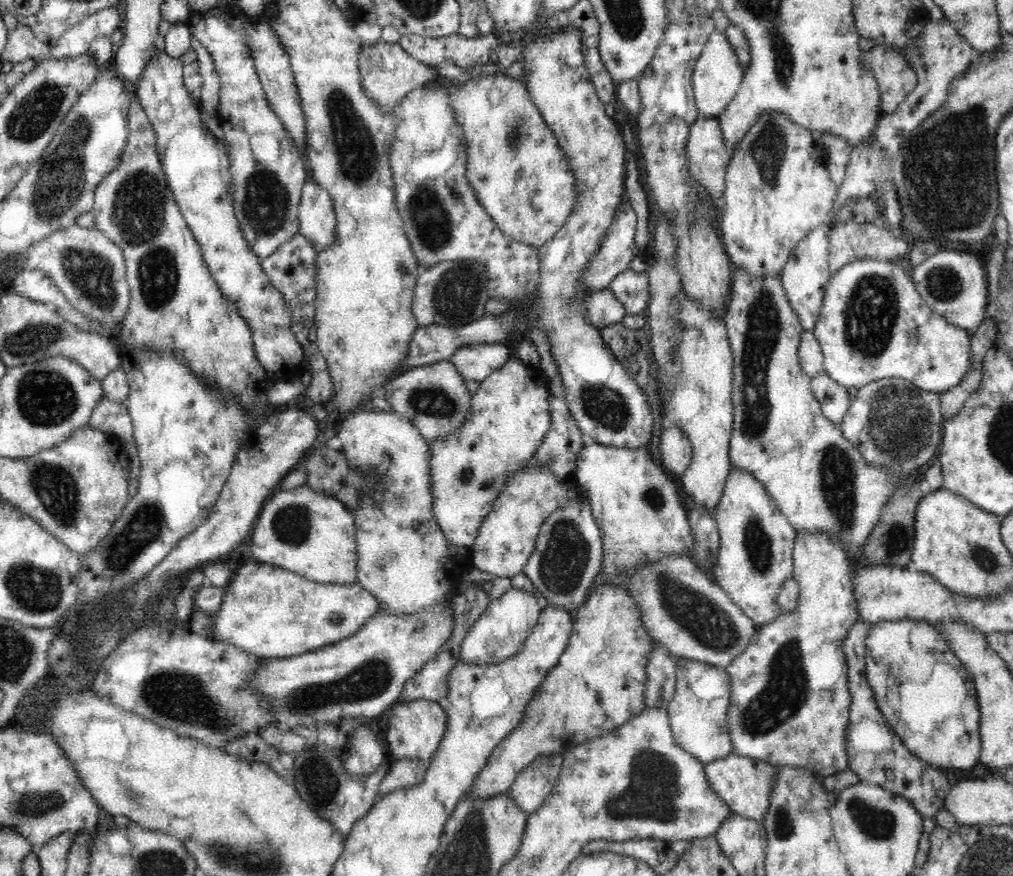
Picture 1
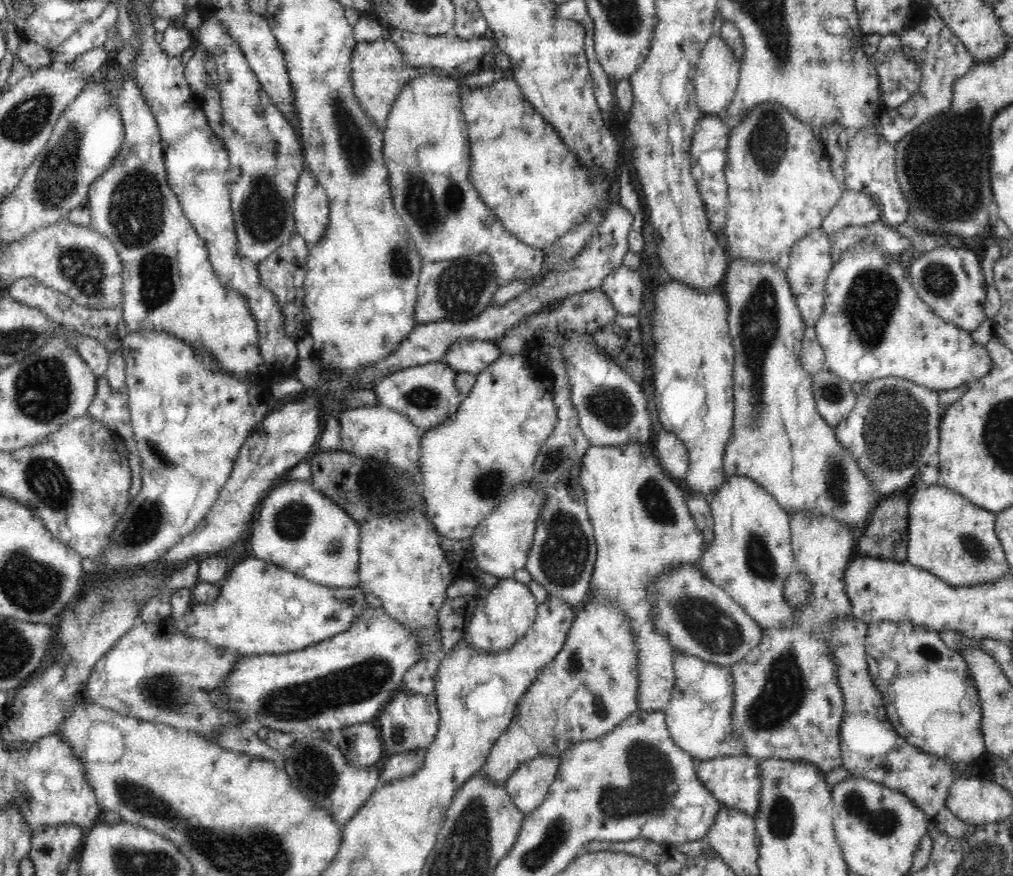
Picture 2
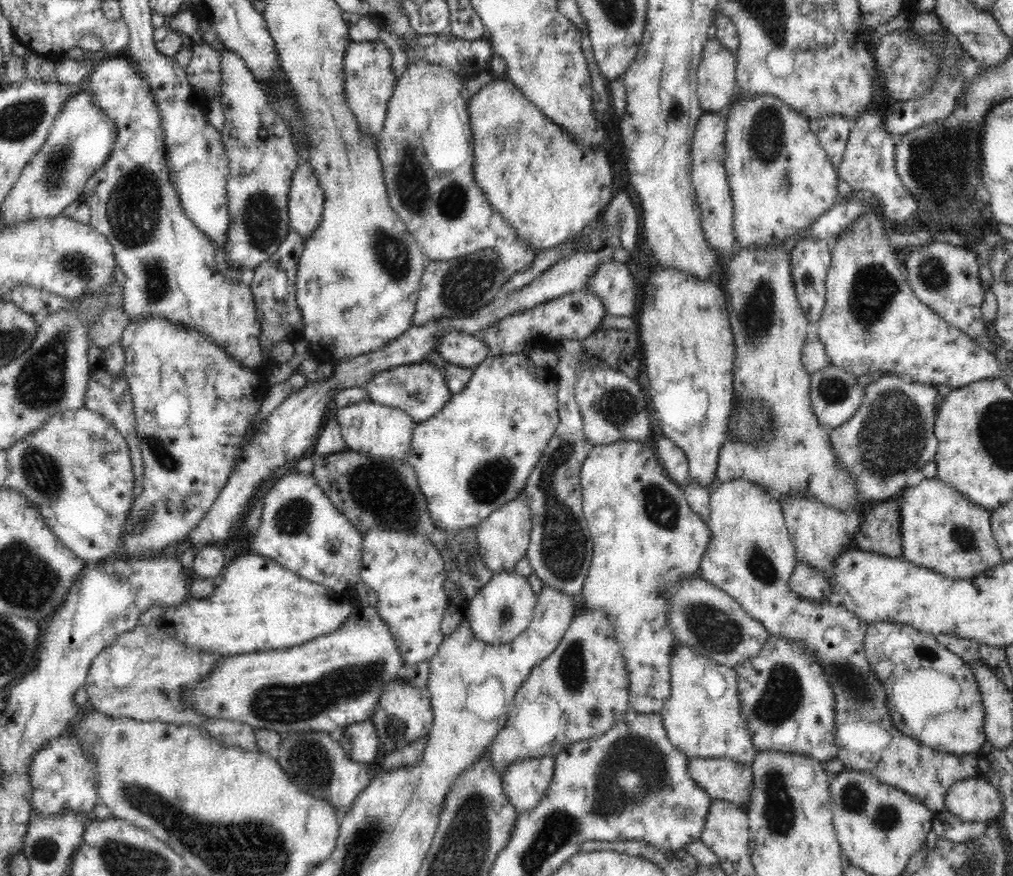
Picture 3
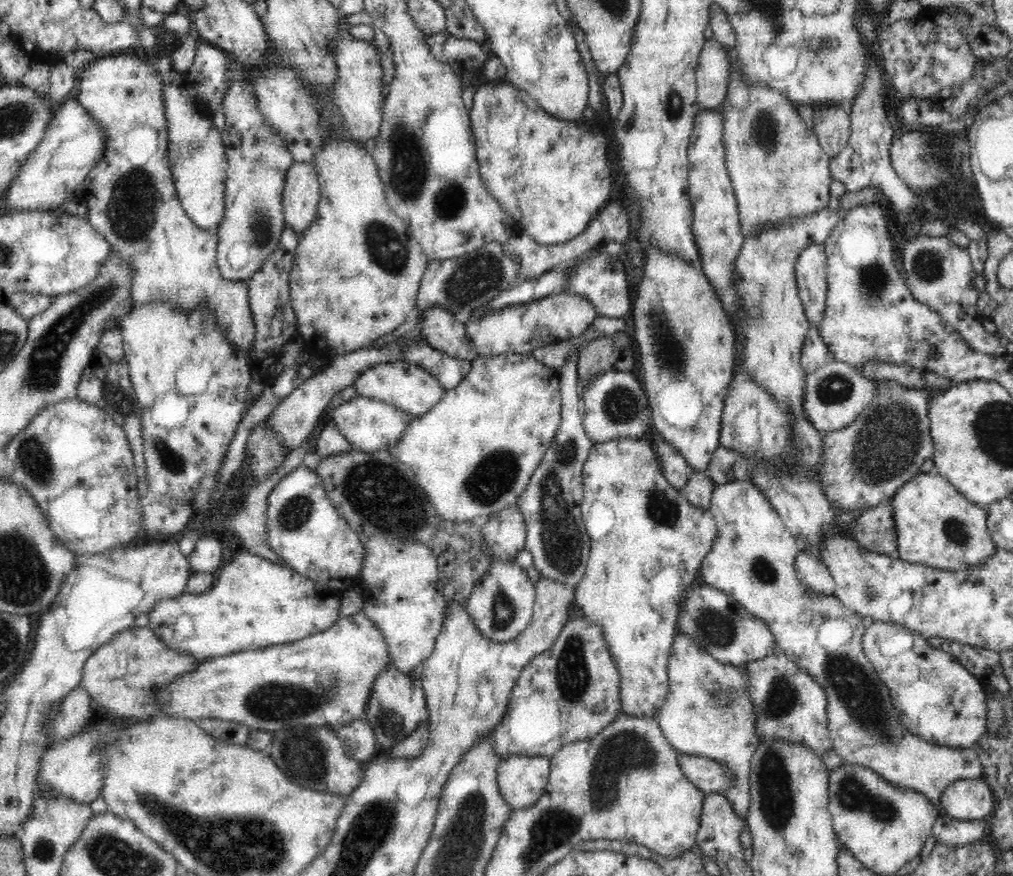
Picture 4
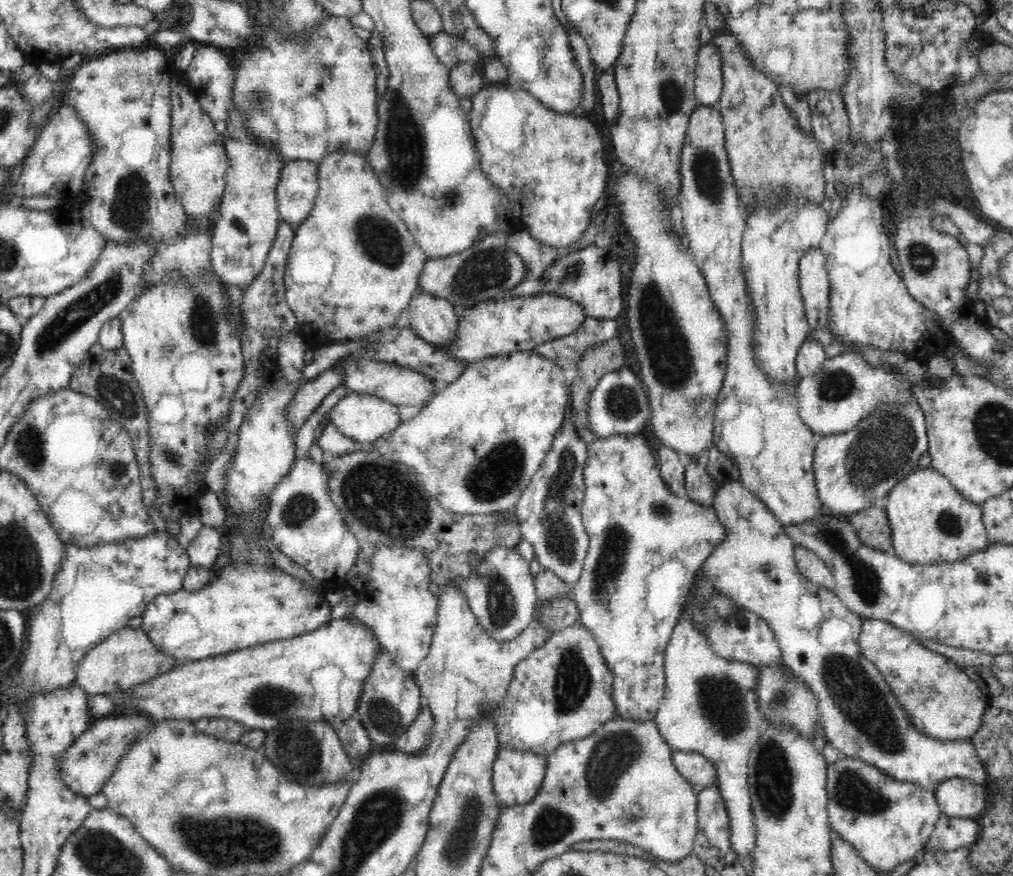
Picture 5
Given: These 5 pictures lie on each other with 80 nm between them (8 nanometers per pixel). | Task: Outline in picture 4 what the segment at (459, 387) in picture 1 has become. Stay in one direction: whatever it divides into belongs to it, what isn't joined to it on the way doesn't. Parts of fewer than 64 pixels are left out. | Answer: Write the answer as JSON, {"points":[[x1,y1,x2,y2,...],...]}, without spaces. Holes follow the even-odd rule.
{"points":[[405,361,370,366,368,370,360,373,360,378,354,382,353,388,360,396,385,402,415,416,428,414,428,410,432,409,446,392,432,374]]}

